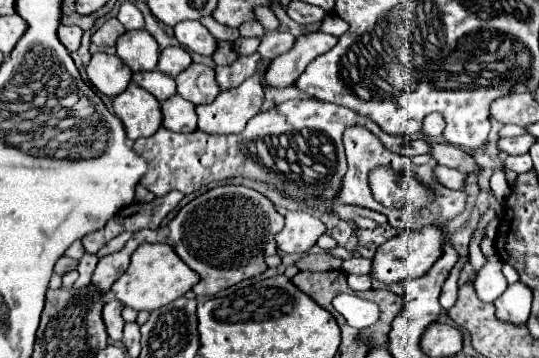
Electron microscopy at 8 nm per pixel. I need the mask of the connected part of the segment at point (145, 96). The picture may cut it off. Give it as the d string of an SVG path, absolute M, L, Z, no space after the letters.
M134 82L114 98L114 112L122 120L130 140L152 136L162 124L160 102Z

